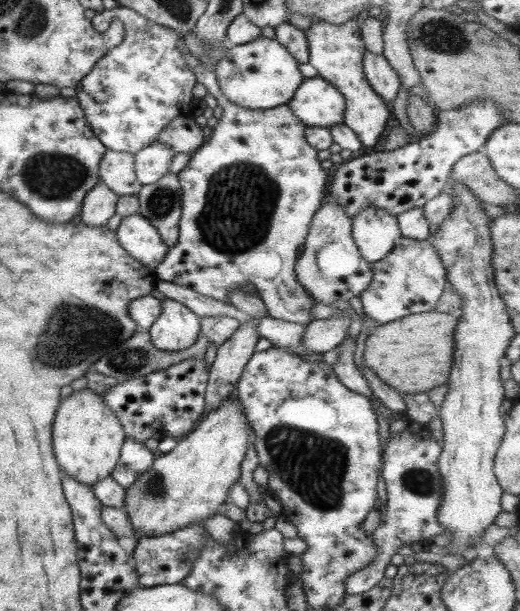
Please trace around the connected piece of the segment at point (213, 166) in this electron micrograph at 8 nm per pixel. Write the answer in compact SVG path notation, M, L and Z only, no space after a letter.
M179 39L178 49L185 59L186 65L193 71L196 76L197 83L201 83L207 93L210 93L220 109L222 114L218 120L218 123L214 126L211 131L208 142L203 144L196 149L192 154L190 160L184 168L177 173L180 186L180 199L181 199L181 216L178 220L178 241L175 245L168 248L164 259L156 265L154 269L155 277L160 281L168 281L168 283L176 283L176 285L182 285L182 287L190 287L196 291L196 293L210 297L216 301L220 301L224 304L228 304L228 294L230 291L236 291L238 289L245 290L245 285L252 283L258 293L258 298L264 303L265 311L267 315L274 319L281 319L288 323L297 323L298 325L306 325L311 320L310 308L314 305L314 299L310 299L310 295L306 295L307 291L298 283L298 280L294 277L294 264L300 253L300 249L304 244L312 216L318 211L318 208L327 199L326 193L329 183L330 172L320 167L320 161L316 158L316 150L307 144L305 140L304 130L305 125L300 121L293 113L292 110L286 105L279 105L278 107L271 107L265 110L251 110L243 108L234 103L230 103L219 90L215 73L203 69L201 63L194 59L186 49L183 41Z

